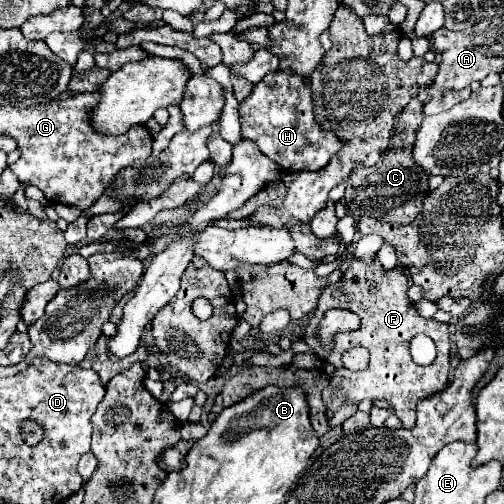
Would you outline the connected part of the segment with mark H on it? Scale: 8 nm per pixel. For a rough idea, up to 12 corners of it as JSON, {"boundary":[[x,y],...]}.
{"boundary":[[268,73],[240,103],[242,137],[284,171],[344,147],[318,127],[308,79]]}

